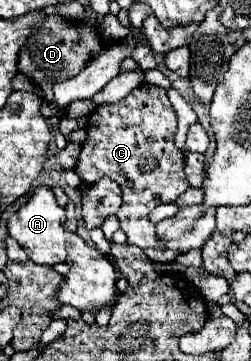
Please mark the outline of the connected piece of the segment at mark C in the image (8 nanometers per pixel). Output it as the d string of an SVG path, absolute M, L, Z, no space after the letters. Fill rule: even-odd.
M142 83L118 103L98 105L88 117L88 139L82 145L82 153L76 163L76 173L84 183L94 183L100 177L112 177L122 189L122 207L116 217L122 223L122 231L130 245L142 249L164 249L158 241L154 223L148 221L148 213L160 203L176 201L190 183L184 175L184 155L176 149L176 111L172 109L164 89Z

